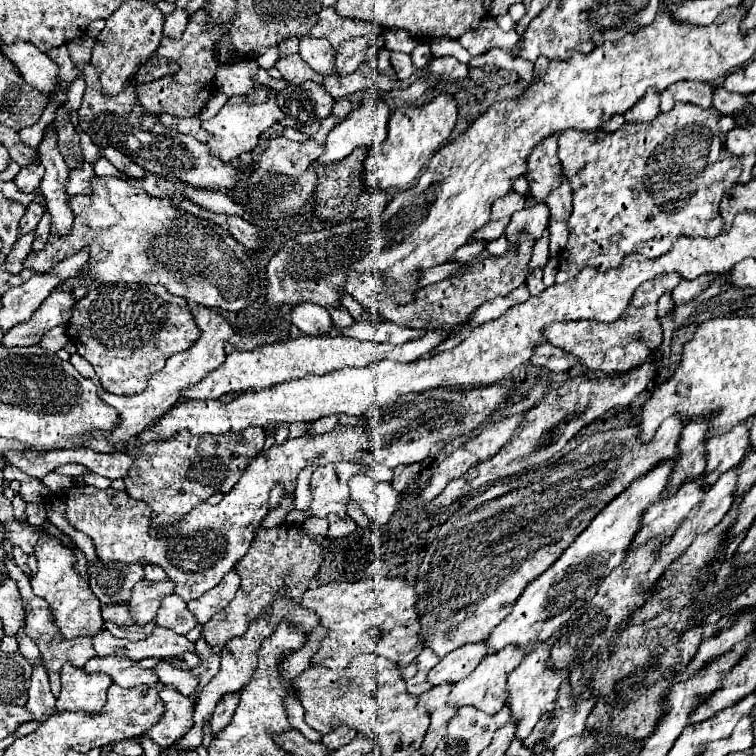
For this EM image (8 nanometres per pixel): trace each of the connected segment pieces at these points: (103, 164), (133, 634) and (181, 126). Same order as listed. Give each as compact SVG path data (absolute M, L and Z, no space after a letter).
M100 158L96 164L94 164L94 172L96 176L116 176L120 180L130 180L132 184L138 184L140 180L134 180L134 178L124 178L124 174L120 174L120 170L116 170L106 158Z
M104 622L104 626L106 626L106 630L108 630L108 632L112 632L116 638L128 638L128 640L144 640L148 634L152 634L152 630L156 628L156 622L150 622L150 624L142 626L142 628L134 629L133 626L116 626L116 624L112 624L112 622Z
M160 114L160 122L166 128L174 128L180 134L190 134L200 142L208 142L208 138L210 138L210 134L200 128L200 118L198 116L196 118L174 118L174 116L168 116L168 114Z

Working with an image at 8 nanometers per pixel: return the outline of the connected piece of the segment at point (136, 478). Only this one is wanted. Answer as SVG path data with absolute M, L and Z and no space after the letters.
M248 428L228 434L192 436L188 432L176 434L176 438L155 440L127 453L133 458L132 468L124 478L126 492L136 500L148 502L154 510L160 510L162 522L182 520L198 502L204 502L214 492L230 492L238 482L242 470L252 462L264 446L264 430Z

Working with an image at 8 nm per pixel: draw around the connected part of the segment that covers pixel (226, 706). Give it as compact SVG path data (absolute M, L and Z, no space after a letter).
M232 694L232 696L226 696L220 700L220 704L216 706L212 718L210 718L210 726L212 726L212 734L218 734L220 730L224 730L224 726L230 722L234 710L236 710L236 704L238 704L238 694Z

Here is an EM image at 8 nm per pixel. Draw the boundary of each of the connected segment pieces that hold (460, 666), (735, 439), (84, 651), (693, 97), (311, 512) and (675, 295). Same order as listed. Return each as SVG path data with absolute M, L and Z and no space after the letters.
M476 642L476 644L464 644L458 650L450 652L446 658L442 658L426 676L426 680L432 686L438 684L454 684L460 682L464 676L468 676L478 664L480 660L488 654L484 642Z
M746 422L736 424L728 434L716 434L716 438L708 440L708 468L702 476L704 486L716 482L716 478L736 466L748 450L748 426Z
M8 562L6 568L8 568L8 574L16 580L18 590L20 590L20 596L22 596L22 602L24 602L24 610L26 610L26 626L24 626L24 632L26 632L26 636L32 638L34 644L40 648L40 654L42 654L44 664L46 664L48 674L50 674L50 690L52 690L52 694L58 698L58 694L60 694L60 670L62 670L62 666L68 662L68 664L72 664L72 666L82 668L92 656L96 656L96 652L94 652L94 648L92 648L92 640L90 640L90 638L64 640L62 634L58 632L54 620L52 620L48 602L44 602L42 598L38 598L38 596L30 590L30 578L28 578L14 562Z
M676 82L660 94L660 112L672 110L676 102L696 102L696 106L712 106L712 94L716 86L704 82Z
M336 462L318 468L310 480L312 504L308 510L292 510L288 514L290 524L302 524L308 516L328 518L330 514L346 516L346 504L350 500L348 478L360 474L362 468L350 462Z
M704 274L696 280L682 280L674 290L672 290L672 304L678 306L678 304L684 304L684 302L690 302L692 296L698 296L698 290L704 290L708 284L710 284L712 276L710 274Z

